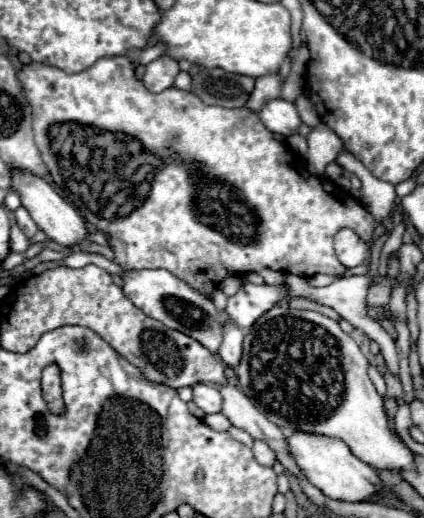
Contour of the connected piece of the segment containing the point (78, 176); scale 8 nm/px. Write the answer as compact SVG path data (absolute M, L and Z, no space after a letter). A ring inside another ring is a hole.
M126 56L116 58L102 58L88 70L82 70L78 74L66 74L60 68L52 68L40 62L26 64L22 72L18 72L18 80L24 84L24 92L32 104L34 110L34 134L36 134L36 146L42 154L42 160L54 178L54 182L64 190L66 198L80 210L80 214L94 224L100 232L112 236L108 238L110 248L114 250L114 262L120 264L124 270L142 270L142 268L164 268L172 272L176 278L188 282L194 290L200 290L206 298L212 298L212 292L218 288L218 284L236 274L246 272L260 272L262 268L280 270L280 272L292 272L298 276L314 276L314 274L330 274L330 276L342 276L346 268L338 262L334 254L334 236L342 228L352 228L362 240L372 240L376 220L374 216L358 202L352 200L352 196L328 182L326 178L318 178L310 174L304 168L304 162L296 154L288 154L288 148L284 148L282 142L274 140L272 132L266 130L266 126L260 122L260 118L246 110L232 110L222 106L208 106L196 98L196 94L186 90L168 88L160 94L152 94L144 88L144 84L136 78L134 66Z

